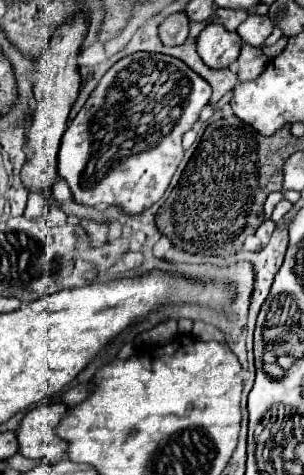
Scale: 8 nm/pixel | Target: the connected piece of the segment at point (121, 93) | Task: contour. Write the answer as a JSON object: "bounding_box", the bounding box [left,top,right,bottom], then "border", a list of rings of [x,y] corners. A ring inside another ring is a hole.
{"bounding_box":[57,53,211,215],"border":[[[133,53],[119,59],[99,81],[85,107],[69,123],[57,159],[57,173],[69,183],[73,199],[87,207],[119,205],[135,215],[151,207],[165,193],[177,165],[183,159],[181,137],[199,119],[201,109],[209,103],[211,89],[203,77],[181,63],[177,57],[163,53]]]}

